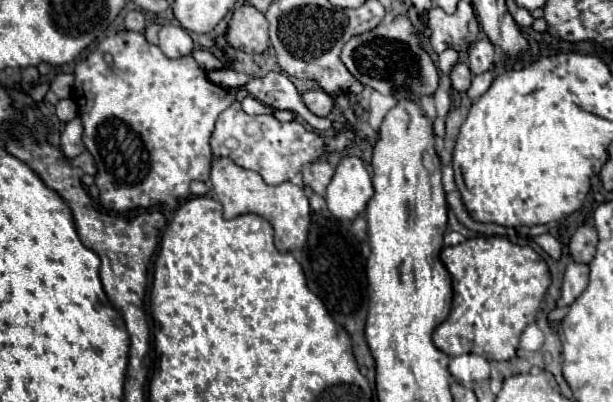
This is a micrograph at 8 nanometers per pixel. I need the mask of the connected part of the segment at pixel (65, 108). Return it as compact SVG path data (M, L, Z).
M60 100L56 104L56 116L60 118L60 122L70 122L72 118L76 118L76 104L72 100Z

